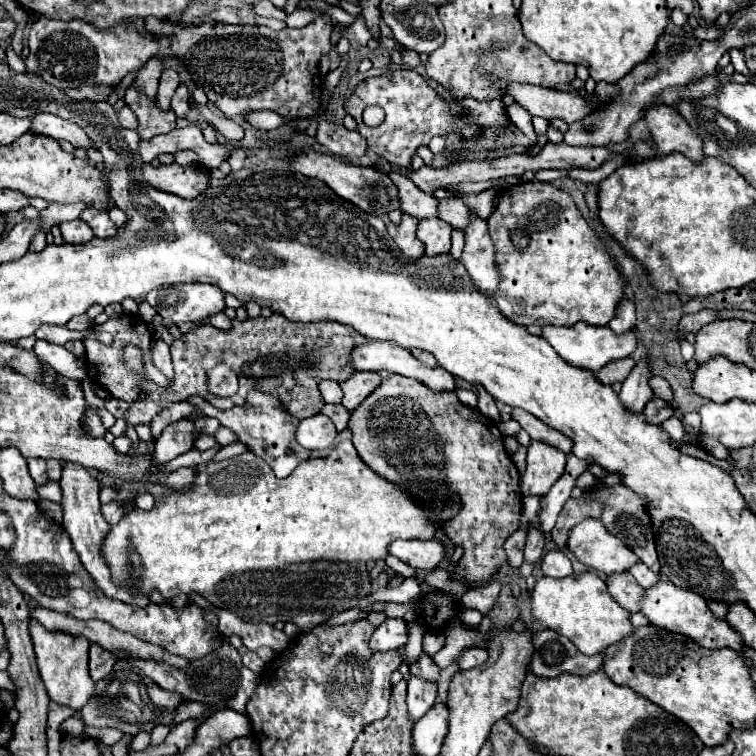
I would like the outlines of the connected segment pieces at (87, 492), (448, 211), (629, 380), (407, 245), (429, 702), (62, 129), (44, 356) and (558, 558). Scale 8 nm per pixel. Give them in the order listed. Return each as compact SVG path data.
M66 461L64 463L64 471L62 471L62 479L60 479L60 487L62 487L62 503L60 505L64 509L64 523L62 525L64 525L66 533L72 539L72 545L74 545L76 553L80 555L82 565L92 575L92 579L98 585L98 589L104 591L106 597L112 597L112 599L118 599L118 601L126 601L126 603L134 603L139 607L146 607L151 602L149 597L144 595L133 596L130 593L126 593L122 587L114 585L114 581L110 577L110 569L102 561L100 545L102 545L102 537L108 533L110 525L106 523L106 519L100 513L100 501L98 501L100 483L98 483L98 479L92 477L84 465L78 465L74 461Z
M452 197L452 199L440 199L440 209L442 209L442 219L450 223L454 229L466 231L470 225L470 209L464 205L462 199Z
M642 359L622 383L622 391L618 393L618 397L630 413L642 413L646 403L654 397L648 385L648 377L650 377L650 367L648 367L648 361Z
M406 213L402 215L400 225L388 223L388 233L390 233L390 237L392 237L394 243L398 245L398 249L400 249L406 257L410 257L412 261L416 261L416 259L420 259L420 257L424 255L424 245L418 241L418 237L416 237L416 233L414 233L416 225L418 225L418 219L414 219L414 217L406 215Z
M410 677L408 681L408 715L410 721L418 721L436 701L436 685L430 685L430 681L422 681L420 677Z
M38 113L32 117L32 131L54 137L54 139L66 139L70 141L74 147L82 147L82 149L94 149L94 141L86 135L86 131L76 125L74 121L66 121L58 115L50 115L50 113Z
M38 339L36 345L34 345L34 353L38 355L40 361L48 363L54 371L62 373L64 377L70 377L70 379L76 379L76 381L82 381L86 377L84 361L80 361L78 357L74 357L70 351L66 351L60 345Z
M558 549L548 551L546 557L542 557L540 565L542 565L542 573L548 577L568 577L574 573L570 559Z

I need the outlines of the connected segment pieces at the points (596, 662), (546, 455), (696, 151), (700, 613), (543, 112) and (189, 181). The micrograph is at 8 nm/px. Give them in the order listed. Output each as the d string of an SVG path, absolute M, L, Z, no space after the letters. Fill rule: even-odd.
M550 629L534 633L534 655L530 661L530 671L538 677L554 677L560 673L574 673L574 675L588 675L604 665L604 655L584 655L576 649L576 645Z
M532 441L520 487L524 495L546 495L566 467L566 453L542 441Z
M654 105L646 109L644 121L660 155L682 153L692 161L702 159L702 139L682 121L682 115L674 107Z
M658 581L656 585L648 587L640 599L640 611L648 617L652 625L658 625L662 629L670 629L676 633L684 633L686 637L698 641L702 647L708 647L708 649L732 647L736 651L742 649L742 639L738 639L738 633L734 633L734 629L730 629L726 621L716 619L702 597L686 589L680 589L672 583Z
M496 81L502 93L508 93L516 99L518 105L522 105L530 115L538 115L544 119L560 117L566 123L580 121L586 115L586 101L588 97L556 91L556 89L544 89L536 85L520 85L514 81Z
M178 163L160 167L142 165L142 175L152 187L182 199L194 199L208 187L208 171L200 167L182 167Z

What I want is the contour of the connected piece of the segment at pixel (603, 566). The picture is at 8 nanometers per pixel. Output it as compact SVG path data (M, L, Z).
M588 517L570 531L568 549L580 563L604 575L628 571L628 567L638 561L638 557L634 557L622 541L606 531L602 519L598 517Z

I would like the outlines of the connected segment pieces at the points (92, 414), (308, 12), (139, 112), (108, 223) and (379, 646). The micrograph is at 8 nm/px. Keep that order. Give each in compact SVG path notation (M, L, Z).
M86 409L80 419L80 429L86 437L104 437L106 429L102 425L102 419L96 409Z
M296 9L292 15L288 15L286 17L286 25L288 27L304 27L304 25L308 25L308 23L312 23L314 19L318 19L318 17L326 17L324 13L320 13L320 11L312 11L312 9Z
M132 89L126 91L124 101L130 105L130 109L138 117L138 135L140 139L152 139L160 133L170 133L176 129L176 115L174 111L160 111L156 109L156 103L150 101L148 97L140 95L138 91L134 93Z
M90 207L90 209L86 209L86 213L82 213L82 219L90 225L94 235L100 237L100 239L110 239L110 237L114 237L118 233L118 227L108 217L108 211Z
M386 619L380 627L374 629L370 637L370 649L372 651L388 651L388 649L400 649L406 643L406 621L404 619Z

